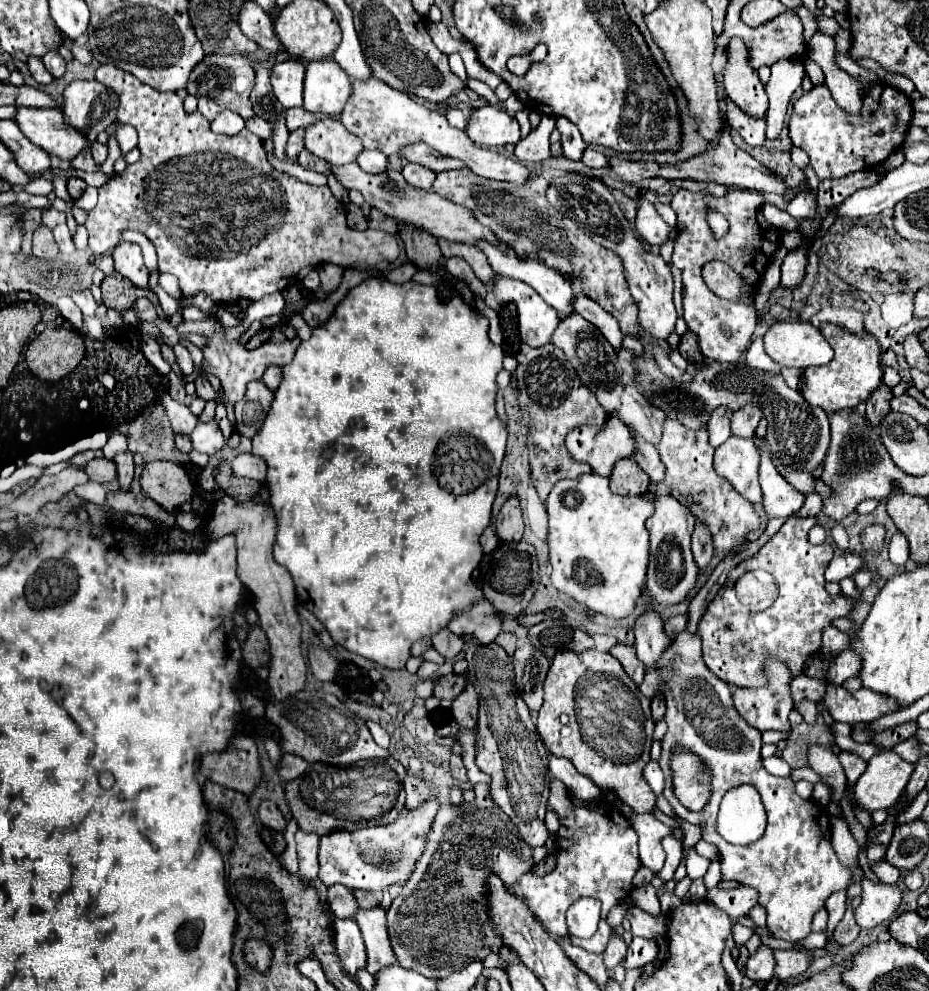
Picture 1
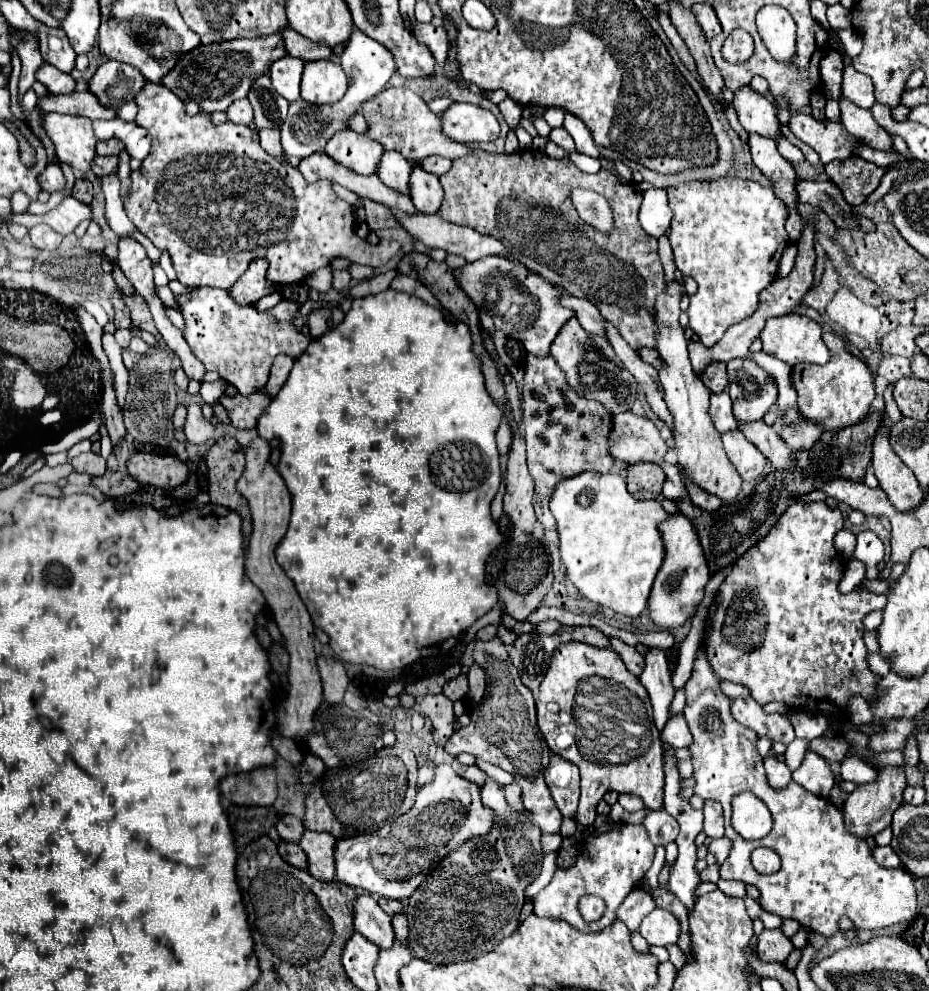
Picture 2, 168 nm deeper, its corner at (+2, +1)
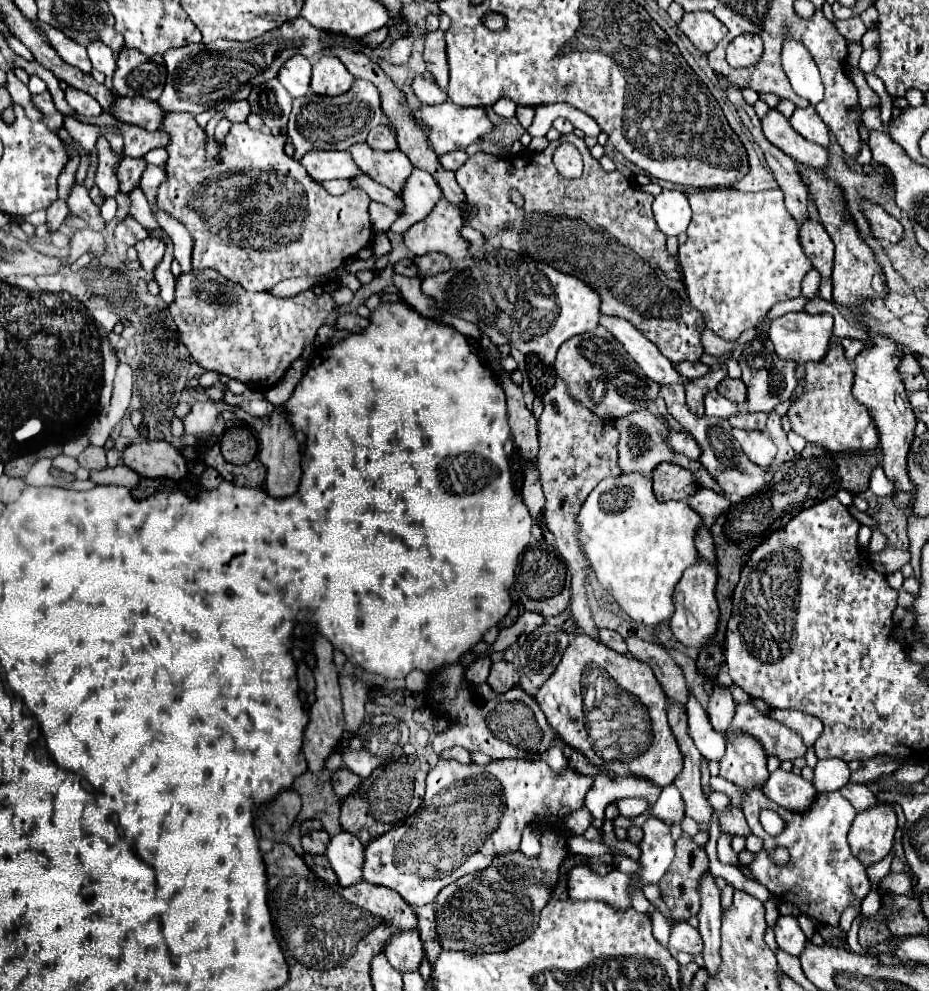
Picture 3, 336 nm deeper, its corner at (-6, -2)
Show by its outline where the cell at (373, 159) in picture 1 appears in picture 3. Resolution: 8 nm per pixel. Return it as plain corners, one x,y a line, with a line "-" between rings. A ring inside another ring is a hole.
413,169
411,177
407,177
407,185
403,187
401,197
405,203
405,215
391,225
391,231
395,233
403,233
413,223
425,219
433,205
443,197
443,193
427,171

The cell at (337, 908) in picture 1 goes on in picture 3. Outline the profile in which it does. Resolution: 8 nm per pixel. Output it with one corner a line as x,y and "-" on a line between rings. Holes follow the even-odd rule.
405,929
403,933
397,933
395,937
387,939
383,955
397,971
415,971
423,957
423,943
419,939
419,933
415,929

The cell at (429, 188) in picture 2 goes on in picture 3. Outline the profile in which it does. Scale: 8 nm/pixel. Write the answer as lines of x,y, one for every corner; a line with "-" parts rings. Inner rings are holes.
443,199
423,221
409,227
403,233
403,239
407,249
415,255
439,251
451,259
463,259
467,255
467,241
459,235
461,225
463,221
459,207

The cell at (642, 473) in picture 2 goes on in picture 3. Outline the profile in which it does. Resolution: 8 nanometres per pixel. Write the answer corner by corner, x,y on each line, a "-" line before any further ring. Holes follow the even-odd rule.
661,463
653,469
653,493
659,501
685,501
697,489
695,477
673,463

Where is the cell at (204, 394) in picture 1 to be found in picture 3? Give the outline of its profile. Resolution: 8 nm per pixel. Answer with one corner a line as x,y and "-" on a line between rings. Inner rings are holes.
143,239
135,245
137,253
139,253
139,263
141,263
141,269
151,275
155,271
155,267
161,263
163,259
163,251
165,251
165,245
157,239

